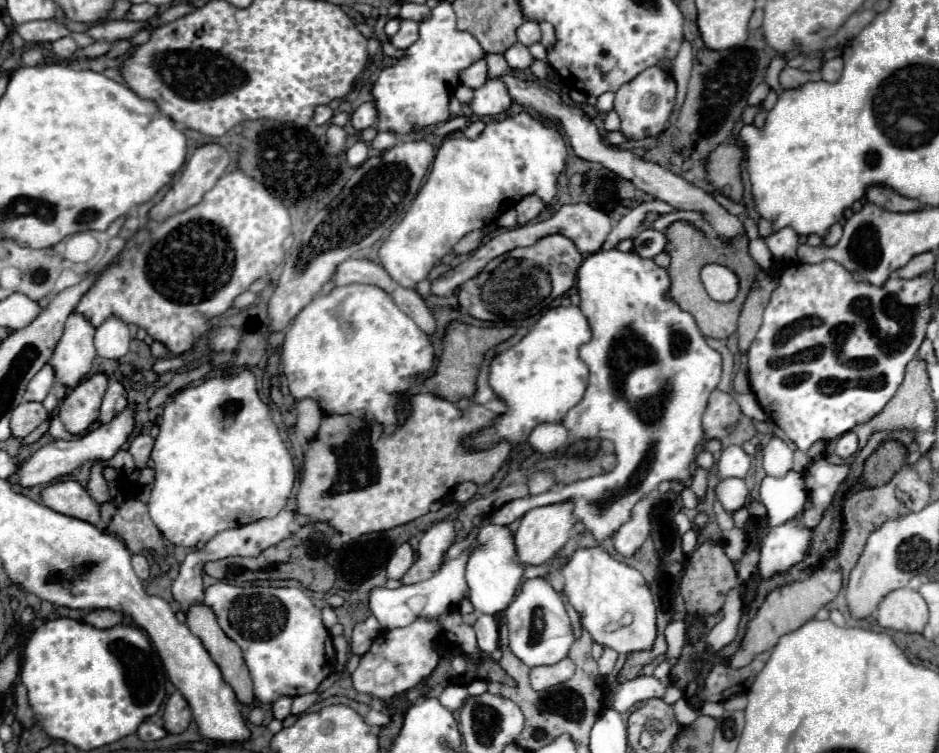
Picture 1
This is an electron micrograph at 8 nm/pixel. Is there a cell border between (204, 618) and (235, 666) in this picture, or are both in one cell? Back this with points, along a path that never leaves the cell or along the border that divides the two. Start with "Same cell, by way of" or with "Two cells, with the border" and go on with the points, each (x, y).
Same cell, by way of (215, 644)

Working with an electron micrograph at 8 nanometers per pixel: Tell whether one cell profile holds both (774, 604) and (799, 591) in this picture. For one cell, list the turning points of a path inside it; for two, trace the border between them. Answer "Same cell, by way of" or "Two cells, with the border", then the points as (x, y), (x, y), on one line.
Same cell, by way of (787, 603)

